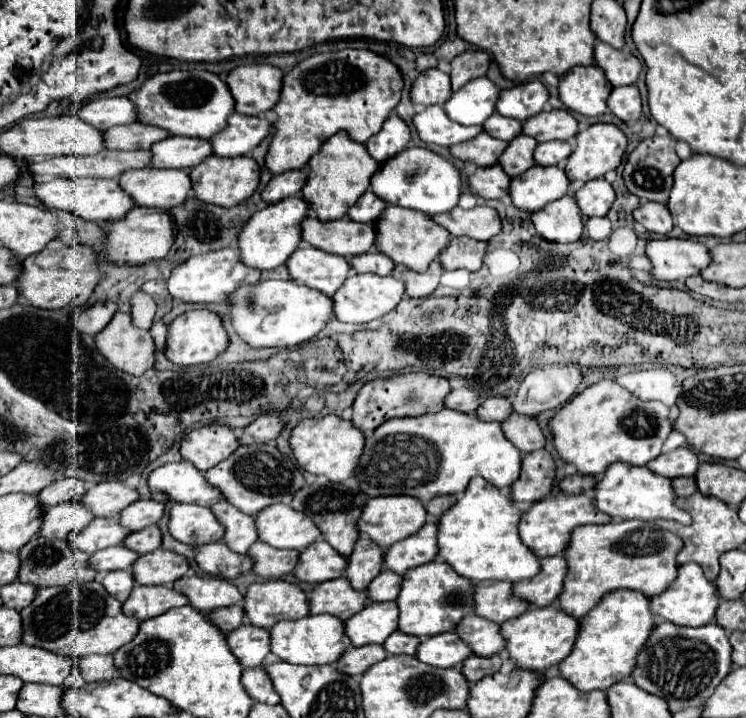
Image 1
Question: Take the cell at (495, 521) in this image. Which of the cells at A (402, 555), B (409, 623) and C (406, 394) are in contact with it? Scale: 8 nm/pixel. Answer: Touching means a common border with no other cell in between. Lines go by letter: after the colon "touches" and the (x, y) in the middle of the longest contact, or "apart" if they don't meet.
A: touches (437, 538)
B: touches (455, 571)
C: apart

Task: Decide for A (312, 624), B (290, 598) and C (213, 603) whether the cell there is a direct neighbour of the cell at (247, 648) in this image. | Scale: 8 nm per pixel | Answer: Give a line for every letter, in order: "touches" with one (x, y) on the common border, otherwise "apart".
A: touches (270, 640)
B: touches (262, 627)
C: apart

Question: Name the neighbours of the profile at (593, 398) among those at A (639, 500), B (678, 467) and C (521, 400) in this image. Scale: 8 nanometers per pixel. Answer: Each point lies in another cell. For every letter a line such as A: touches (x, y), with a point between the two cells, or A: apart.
A: touches (625, 462)
B: touches (653, 459)
C: touches (567, 401)

